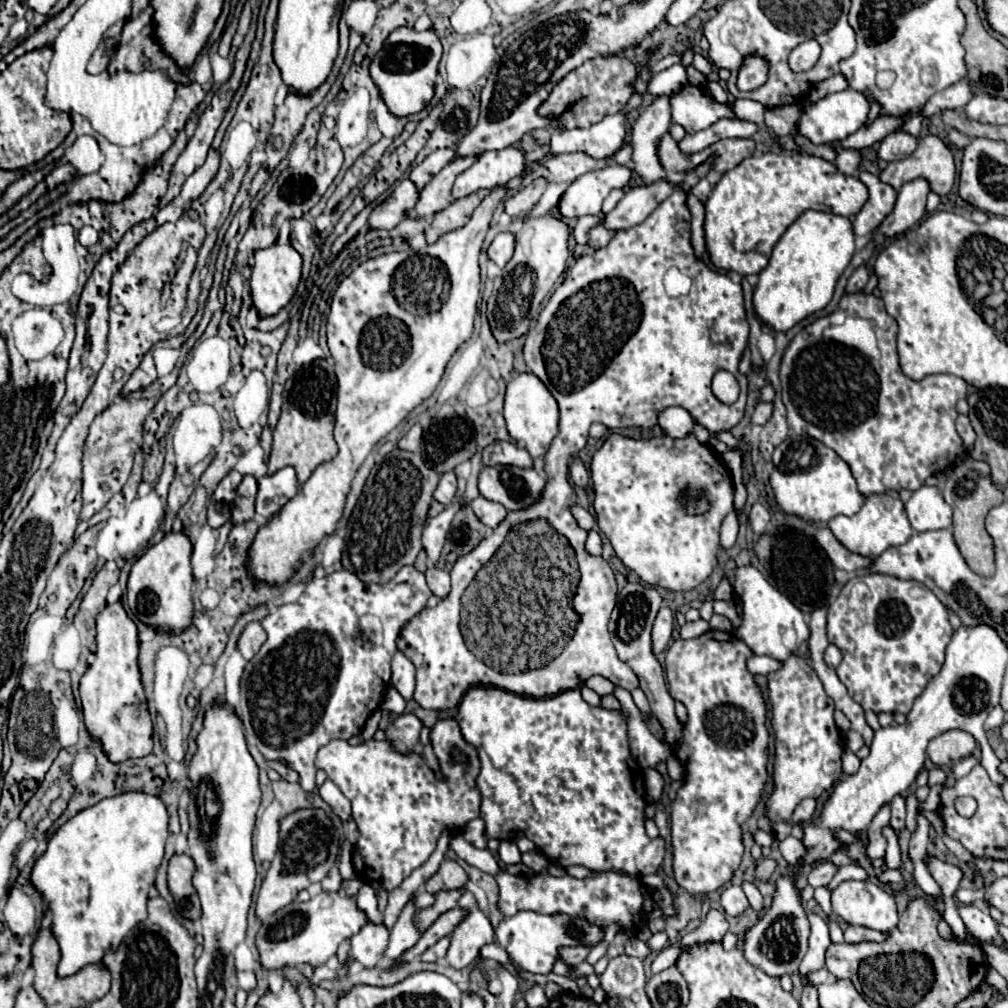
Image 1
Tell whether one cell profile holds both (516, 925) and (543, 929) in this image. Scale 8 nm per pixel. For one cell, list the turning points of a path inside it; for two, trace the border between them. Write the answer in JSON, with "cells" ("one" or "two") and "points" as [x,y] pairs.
{"cells":"one","points":[[531,933]]}

